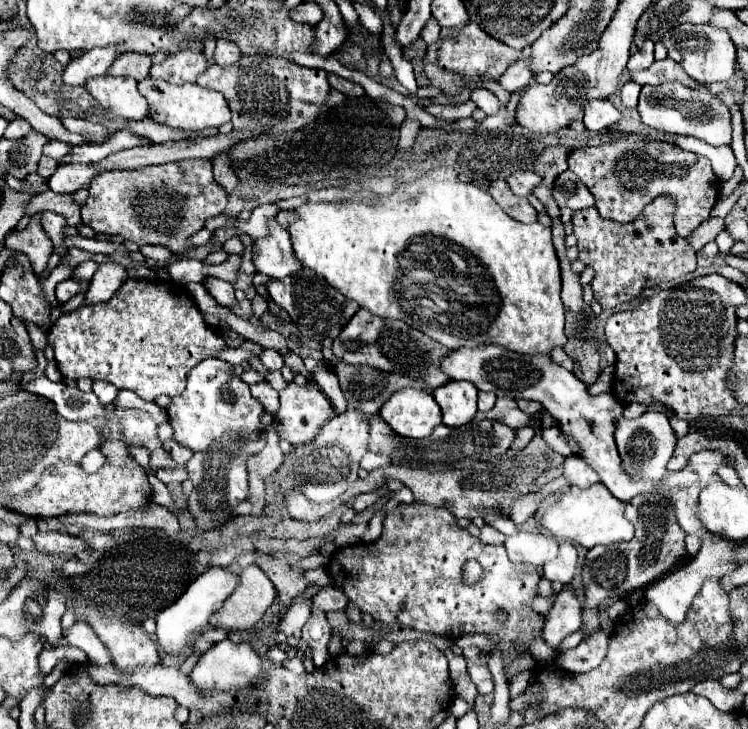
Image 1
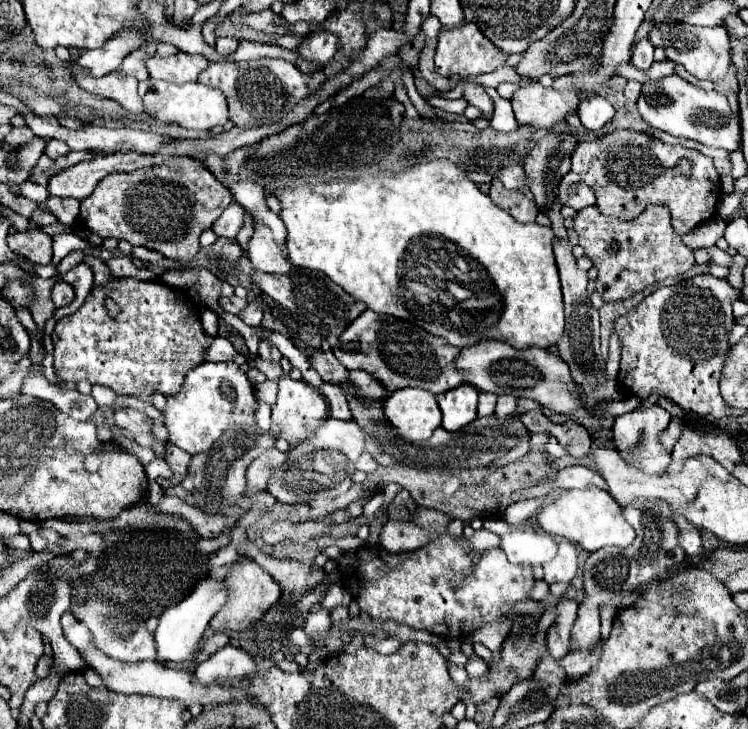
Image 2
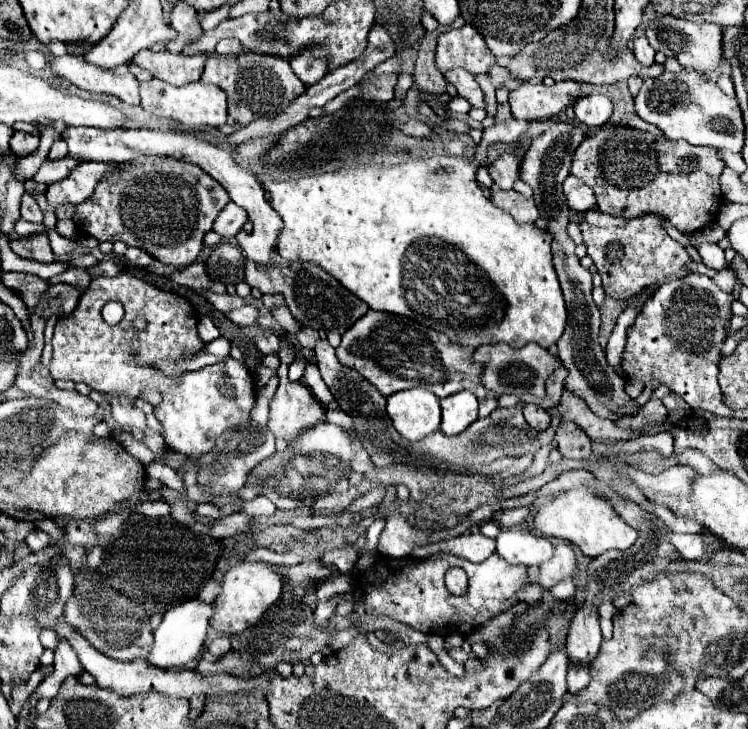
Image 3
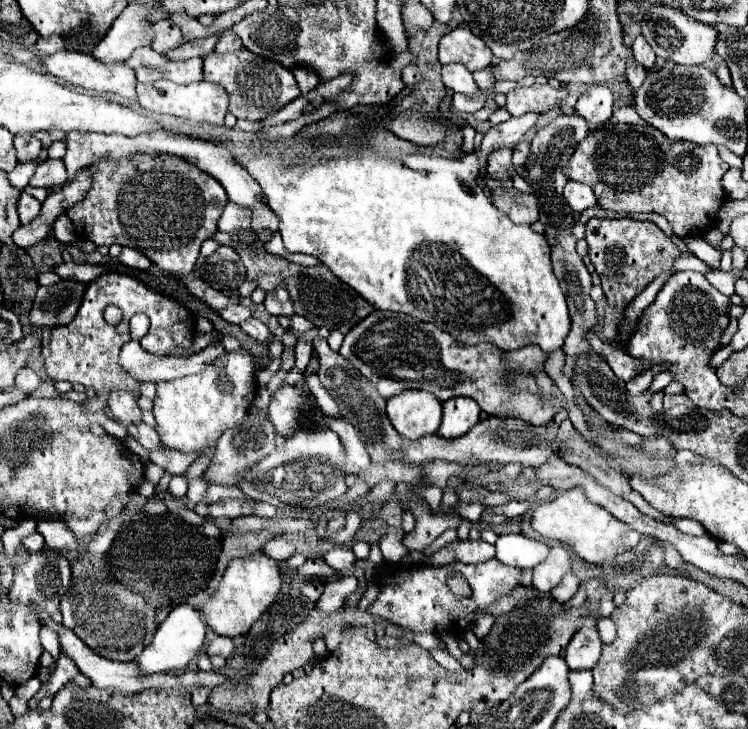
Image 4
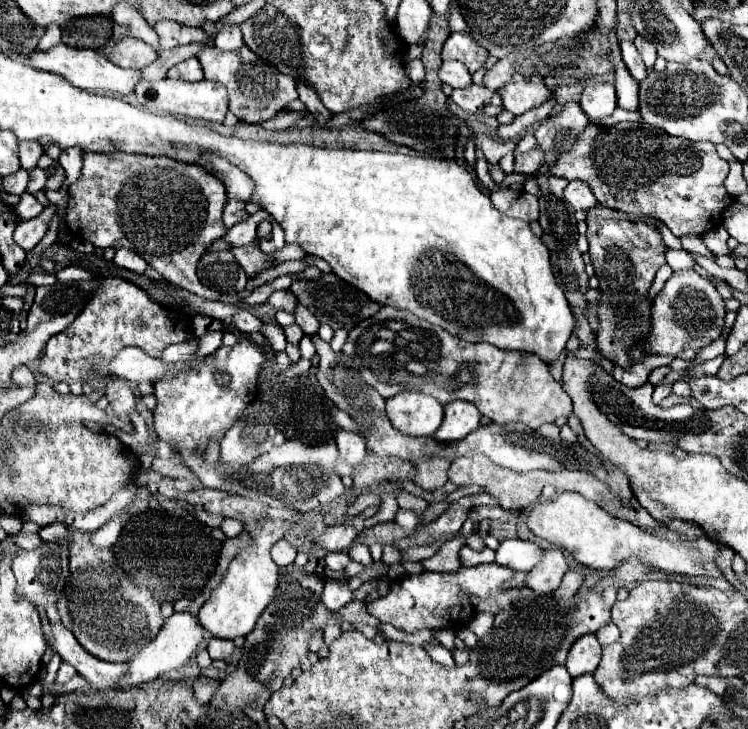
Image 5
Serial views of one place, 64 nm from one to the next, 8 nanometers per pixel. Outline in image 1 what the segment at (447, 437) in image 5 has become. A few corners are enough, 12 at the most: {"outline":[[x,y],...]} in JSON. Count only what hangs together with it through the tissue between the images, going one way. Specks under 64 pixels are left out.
{"outline":[[450,380],[434,398],[450,428],[476,414],[474,384]]}

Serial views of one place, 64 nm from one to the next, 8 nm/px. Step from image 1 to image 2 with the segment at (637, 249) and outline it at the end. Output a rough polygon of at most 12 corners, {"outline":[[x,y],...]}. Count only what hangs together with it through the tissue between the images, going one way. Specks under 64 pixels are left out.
{"outline":[[664,204],[576,212],[596,292],[626,300],[696,266]]}

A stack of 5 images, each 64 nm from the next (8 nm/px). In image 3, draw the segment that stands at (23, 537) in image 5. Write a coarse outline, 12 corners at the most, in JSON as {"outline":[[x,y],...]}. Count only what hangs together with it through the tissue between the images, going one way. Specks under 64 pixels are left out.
{"outline":[[38,528],[26,536],[32,552],[46,548],[52,538]]}

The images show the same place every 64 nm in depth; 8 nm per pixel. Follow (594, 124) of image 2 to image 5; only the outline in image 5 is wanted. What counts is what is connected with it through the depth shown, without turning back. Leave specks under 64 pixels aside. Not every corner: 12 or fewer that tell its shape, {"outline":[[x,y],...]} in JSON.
{"outline":[[590,82],[580,108],[590,120],[606,118],[616,108],[610,82]]}

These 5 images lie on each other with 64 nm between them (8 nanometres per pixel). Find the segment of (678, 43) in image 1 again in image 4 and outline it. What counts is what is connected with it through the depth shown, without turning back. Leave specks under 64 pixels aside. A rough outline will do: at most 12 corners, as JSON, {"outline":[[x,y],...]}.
{"outline":[[648,8],[642,36],[656,56],[708,64],[718,36],[678,8]]}

